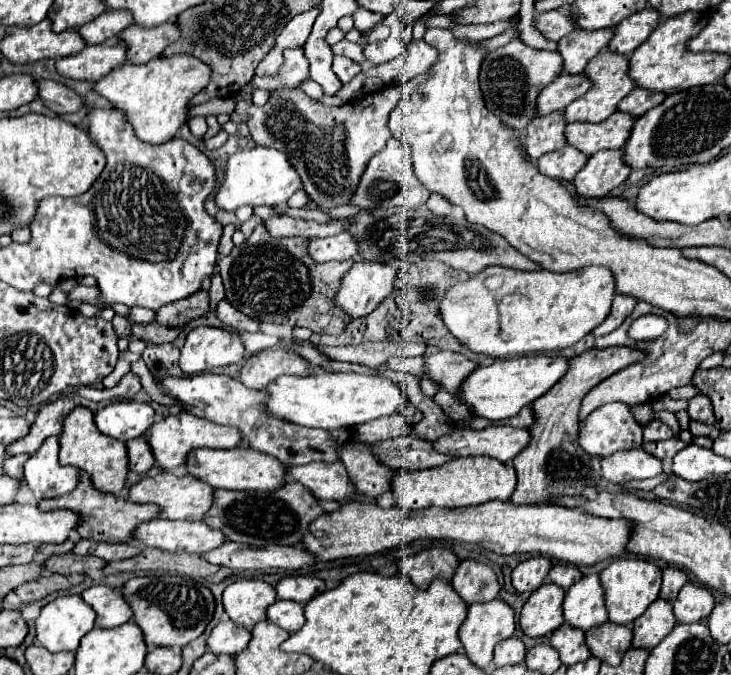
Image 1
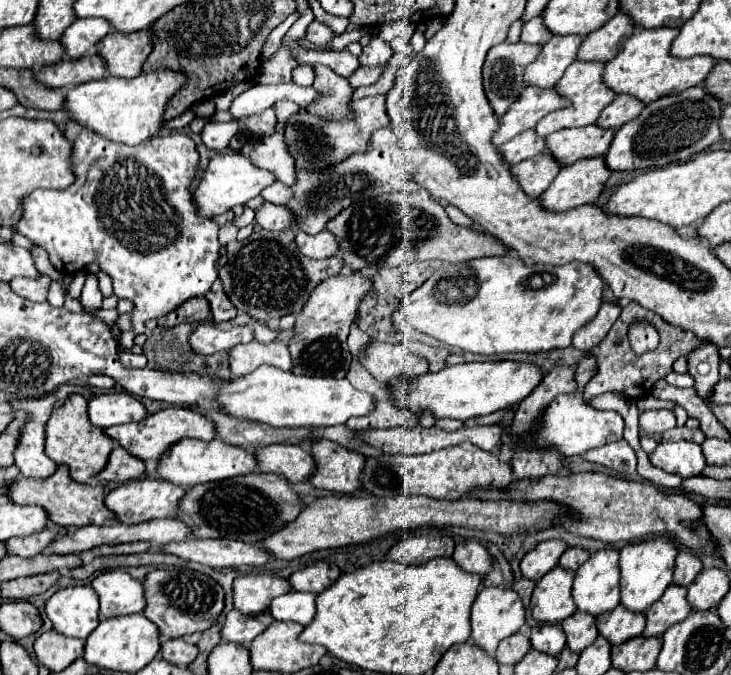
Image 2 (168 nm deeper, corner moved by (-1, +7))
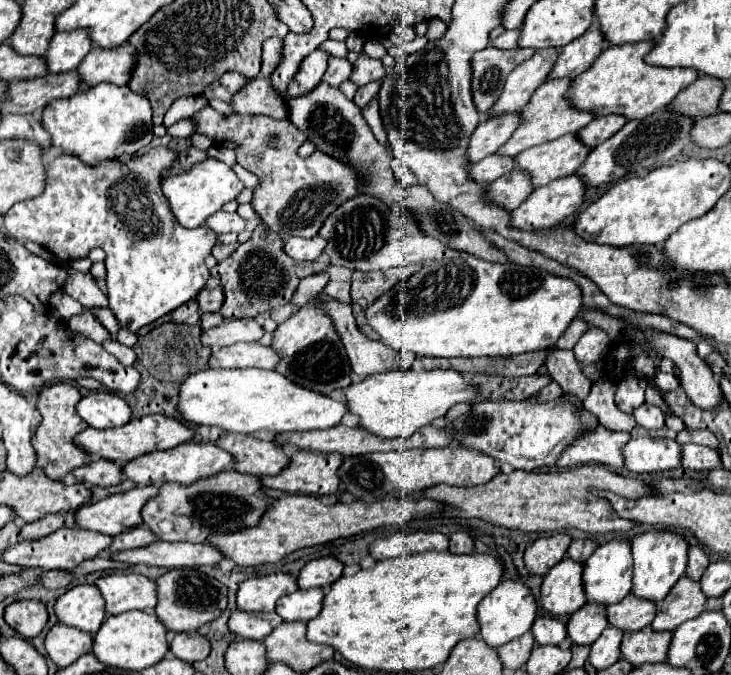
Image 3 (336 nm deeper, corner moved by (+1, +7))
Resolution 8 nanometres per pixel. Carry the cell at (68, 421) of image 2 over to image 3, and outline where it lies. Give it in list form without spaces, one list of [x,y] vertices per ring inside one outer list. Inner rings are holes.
[[[66,382],[52,384],[40,392],[38,410],[42,414],[42,424],[38,426],[38,430],[32,438],[32,446],[38,452],[38,464],[44,466],[44,470],[48,472],[48,476],[52,480],[62,480],[68,472],[72,472],[74,468],[86,466],[92,460],[92,456],[86,450],[82,450],[80,446],[74,444],[74,436],[88,428],[88,424],[84,424],[84,420],[80,420],[80,416],[76,414],[76,404],[80,402],[80,398],[82,396],[80,396],[78,388],[70,386]]]

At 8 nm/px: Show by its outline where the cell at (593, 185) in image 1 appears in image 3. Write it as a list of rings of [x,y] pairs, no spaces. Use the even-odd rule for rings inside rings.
[[[572,174],[572,176],[562,176],[560,180],[554,180],[552,184],[536,188],[516,210],[512,210],[512,226],[520,230],[540,230],[540,228],[552,228],[560,224],[564,218],[572,216],[584,202],[586,194],[586,184],[582,176]]]

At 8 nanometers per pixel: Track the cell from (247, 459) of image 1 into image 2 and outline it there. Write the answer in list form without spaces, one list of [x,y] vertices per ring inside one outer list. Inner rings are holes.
[[[180,440],[174,444],[170,450],[166,450],[156,468],[156,478],[168,480],[172,484],[178,484],[182,488],[192,488],[194,484],[204,484],[204,482],[216,482],[216,480],[226,480],[242,474],[250,474],[256,470],[256,456],[240,446],[230,446],[222,440]]]

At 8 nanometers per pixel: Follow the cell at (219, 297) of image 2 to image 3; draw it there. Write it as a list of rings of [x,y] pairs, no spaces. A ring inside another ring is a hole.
[[[220,286],[214,288],[214,290],[204,288],[200,292],[200,296],[196,296],[196,302],[200,304],[202,312],[220,312],[220,308],[224,304],[224,292],[222,292]]]

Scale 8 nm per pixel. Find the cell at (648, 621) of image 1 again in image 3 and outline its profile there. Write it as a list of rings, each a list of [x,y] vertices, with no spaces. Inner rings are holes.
[[[682,576],[670,594],[658,604],[656,618],[652,620],[654,632],[672,632],[682,622],[696,618],[704,610],[706,596],[700,592],[700,584]]]

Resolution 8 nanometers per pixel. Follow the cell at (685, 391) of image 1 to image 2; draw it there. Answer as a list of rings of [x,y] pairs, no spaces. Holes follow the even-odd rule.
[[[670,372],[670,374],[666,376],[666,382],[672,384],[672,386],[676,386],[676,388],[688,388],[688,386],[692,386],[692,376]]]

